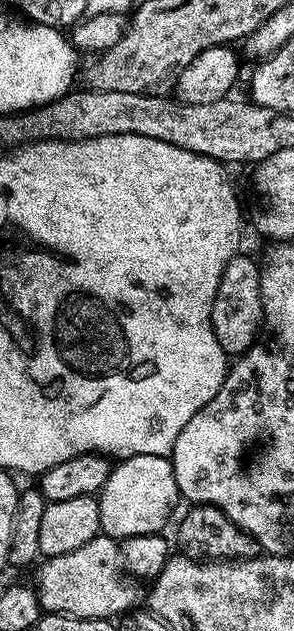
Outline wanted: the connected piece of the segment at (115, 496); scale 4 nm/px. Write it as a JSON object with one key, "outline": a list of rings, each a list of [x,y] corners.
{"outline":[[[135,455],[122,458],[110,470],[107,483],[101,488],[97,498],[101,533],[104,536],[120,541],[123,538],[129,538],[131,535],[161,533],[169,521],[175,503],[180,502],[181,499],[178,484],[175,483],[172,460],[155,455]]]}

